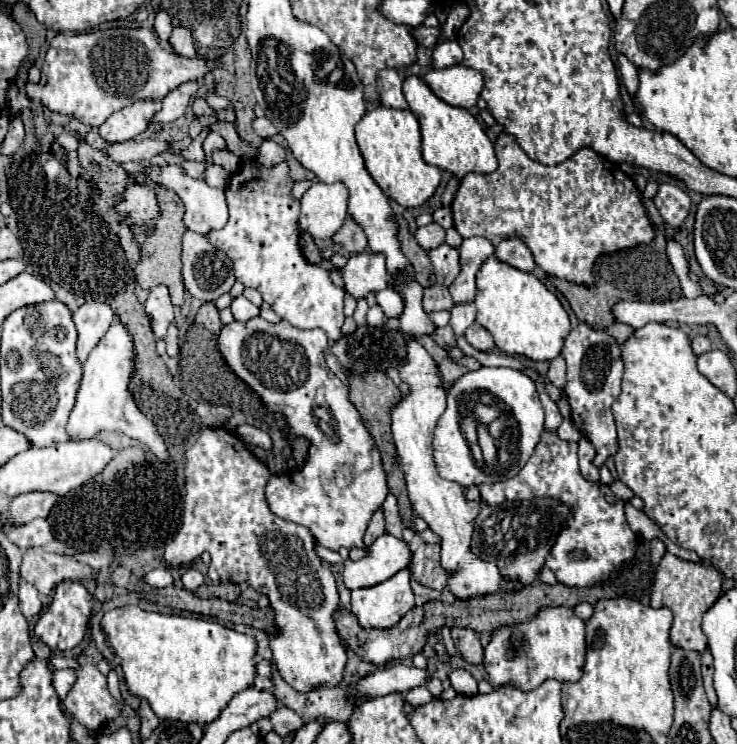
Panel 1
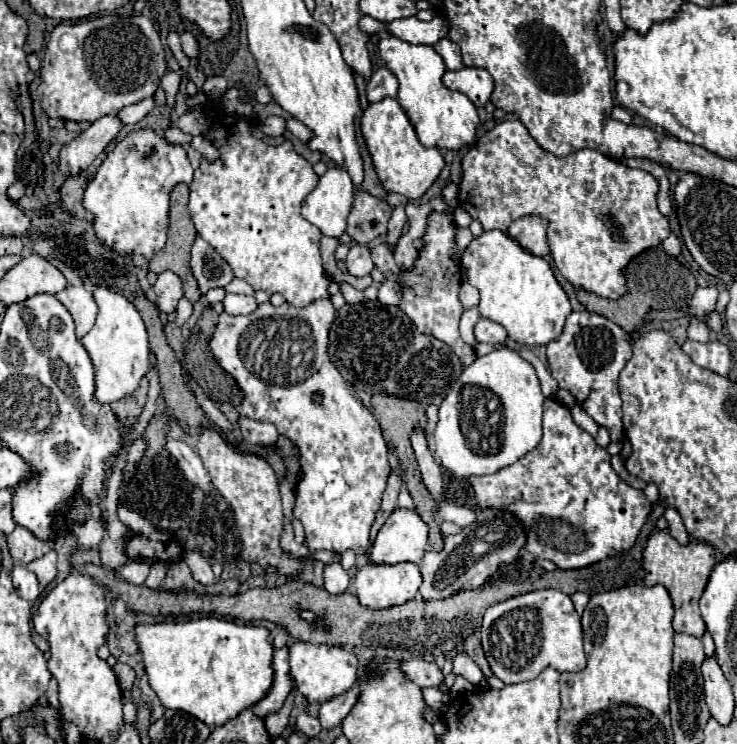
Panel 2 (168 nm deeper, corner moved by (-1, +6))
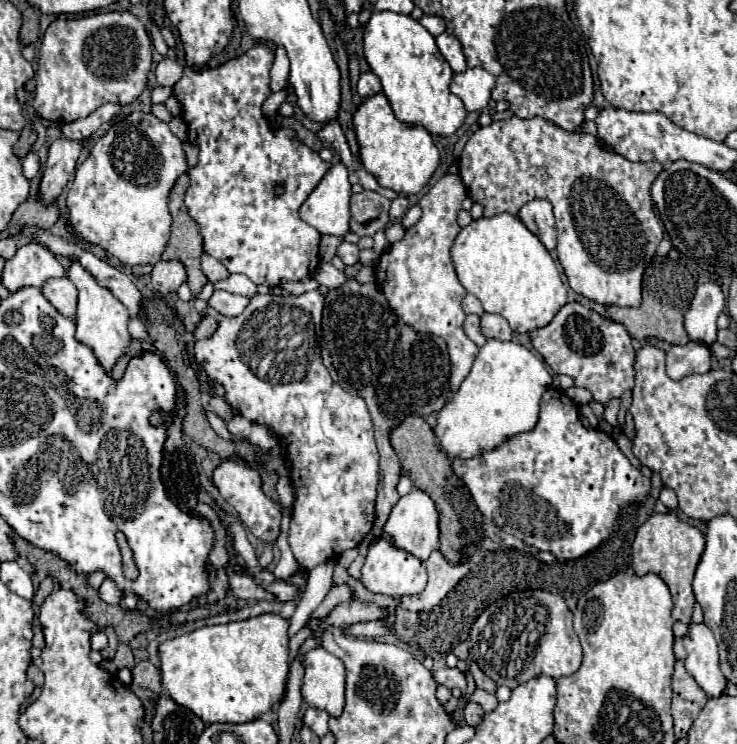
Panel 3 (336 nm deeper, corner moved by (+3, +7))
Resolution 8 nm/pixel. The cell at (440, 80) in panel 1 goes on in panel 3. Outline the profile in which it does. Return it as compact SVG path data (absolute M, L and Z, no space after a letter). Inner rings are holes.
M475 67L463 73L457 73L449 87L459 99L463 99L469 111L481 111L487 107L491 99L493 85L495 85L495 77L489 71Z

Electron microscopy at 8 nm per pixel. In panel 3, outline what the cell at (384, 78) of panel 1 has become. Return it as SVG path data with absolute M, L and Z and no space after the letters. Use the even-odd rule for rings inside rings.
M367 71L367 73L361 75L361 79L359 79L359 83L357 83L357 93L359 93L359 97L367 99L367 97L377 95L377 93L381 93L381 91L383 91L383 87L381 87L379 77L377 77L375 73Z

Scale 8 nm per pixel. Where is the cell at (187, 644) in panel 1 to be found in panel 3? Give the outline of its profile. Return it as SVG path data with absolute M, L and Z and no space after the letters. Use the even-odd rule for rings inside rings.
M259 615L227 625L205 625L191 633L167 639L159 645L159 675L167 695L191 709L205 723L245 723L261 717L277 705L285 691L289 671L289 621L279 615Z

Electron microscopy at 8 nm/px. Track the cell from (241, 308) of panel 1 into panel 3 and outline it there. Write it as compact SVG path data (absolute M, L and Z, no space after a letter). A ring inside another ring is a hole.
M215 291L209 299L209 305L213 309L217 309L221 315L227 315L227 317L235 317L239 315L249 303L249 297L243 297L243 295L233 295L233 293L227 293L227 291Z

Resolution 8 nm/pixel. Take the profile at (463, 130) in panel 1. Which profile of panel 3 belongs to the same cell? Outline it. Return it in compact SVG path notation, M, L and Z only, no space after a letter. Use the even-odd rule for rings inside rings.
M373 13L363 35L363 53L371 71L381 79L393 113L409 127L419 125L431 135L449 137L465 121L463 101L449 91L453 71L435 45L435 37L415 19L401 13Z

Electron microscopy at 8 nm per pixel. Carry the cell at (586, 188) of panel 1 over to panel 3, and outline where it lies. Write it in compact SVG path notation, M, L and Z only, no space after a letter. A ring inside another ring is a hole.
M533 117L507 121L493 121L487 127L475 131L459 159L459 175L473 203L483 205L483 217L517 211L533 199L547 199L553 205L557 219L557 259L567 275L569 287L601 305L637 307L641 303L641 277L645 267L655 255L655 247L663 239L663 223L655 213L651 199L651 183L663 171L661 163L631 163L621 155L605 153L593 135L567 133L553 127L549 121ZM571 191L575 195L575 217L571 205Z

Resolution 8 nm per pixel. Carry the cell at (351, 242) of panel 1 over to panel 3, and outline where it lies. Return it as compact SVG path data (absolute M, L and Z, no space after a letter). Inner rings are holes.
M363 191L363 195L353 193L349 203L349 211L351 211L349 231L357 233L359 237L373 237L379 229L387 227L389 205L391 201L375 191Z

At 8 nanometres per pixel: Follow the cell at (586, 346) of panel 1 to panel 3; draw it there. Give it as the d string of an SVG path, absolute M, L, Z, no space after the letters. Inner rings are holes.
M577 301L561 307L561 311L547 327L531 331L531 341L555 373L569 375L575 387L589 389L593 401L601 403L603 407L607 407L611 399L621 397L623 391L633 389L635 349L627 329L621 323L601 317Z

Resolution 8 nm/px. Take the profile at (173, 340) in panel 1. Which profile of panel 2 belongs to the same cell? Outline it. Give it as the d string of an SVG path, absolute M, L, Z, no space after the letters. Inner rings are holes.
M181 298L179 306L177 306L177 324L181 326L183 322L187 322L187 318L191 316L191 312L193 312L193 304L187 298Z

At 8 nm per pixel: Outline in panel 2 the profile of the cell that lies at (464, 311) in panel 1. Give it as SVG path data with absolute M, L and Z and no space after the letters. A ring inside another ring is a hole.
M469 308L469 310L465 310L463 316L461 316L461 326L459 326L461 338L463 338L467 344L471 344L471 346L477 344L477 340L475 340L475 336L473 336L473 326L477 324L479 318L481 318L481 314L479 314L477 308Z

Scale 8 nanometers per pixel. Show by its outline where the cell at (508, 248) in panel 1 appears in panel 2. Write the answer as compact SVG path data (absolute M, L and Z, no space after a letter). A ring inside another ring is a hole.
M523 216L509 226L509 236L535 256L547 256L547 220L541 216Z

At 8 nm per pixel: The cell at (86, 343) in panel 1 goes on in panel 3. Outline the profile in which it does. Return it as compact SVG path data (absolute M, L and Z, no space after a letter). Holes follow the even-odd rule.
M49 279L43 285L43 295L49 299L49 303L67 319L75 321L75 311L77 311L77 289L75 285L67 279Z

